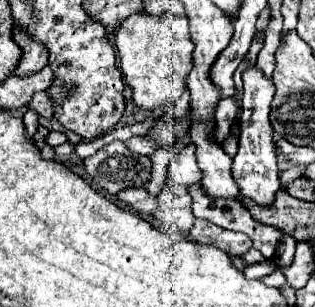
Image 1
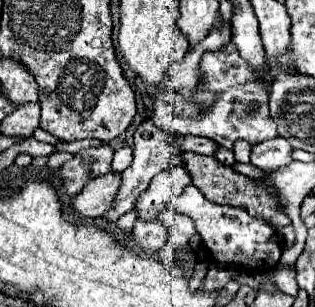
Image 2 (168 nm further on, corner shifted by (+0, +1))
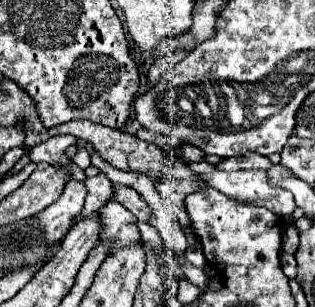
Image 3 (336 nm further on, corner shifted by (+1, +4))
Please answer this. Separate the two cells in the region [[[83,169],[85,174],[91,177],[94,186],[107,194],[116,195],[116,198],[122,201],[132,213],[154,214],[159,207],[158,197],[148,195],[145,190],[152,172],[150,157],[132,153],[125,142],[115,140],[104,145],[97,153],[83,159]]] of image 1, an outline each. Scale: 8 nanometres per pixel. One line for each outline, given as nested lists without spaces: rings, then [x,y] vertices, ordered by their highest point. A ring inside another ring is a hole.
[[[115,140],[83,159],[83,169],[94,186],[113,196],[126,187],[145,188],[152,163],[150,157],[132,153],[125,142]]]
[[[126,187],[123,191],[117,191],[116,198],[127,206],[127,209],[137,215],[141,213],[154,214],[159,207],[158,197],[150,196],[142,187]]]

